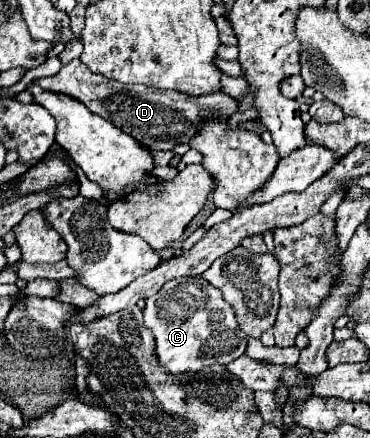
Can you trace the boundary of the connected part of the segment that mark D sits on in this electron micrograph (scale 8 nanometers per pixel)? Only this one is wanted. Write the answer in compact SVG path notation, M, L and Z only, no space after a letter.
M73 60L69 66L63 66L59 74L53 78L35 80L45 90L61 92L71 98L81 100L91 112L113 122L121 132L133 136L137 142L153 148L153 150L173 150L177 144L187 144L197 130L201 128L201 118L211 112L221 112L223 116L231 116L237 112L235 98L217 92L205 96L205 106L197 96L187 96L175 90L157 90L143 84L121 84L117 80L109 80L101 74L93 74L79 60Z

